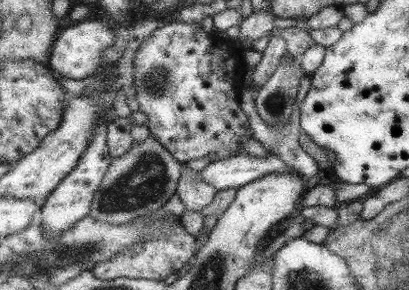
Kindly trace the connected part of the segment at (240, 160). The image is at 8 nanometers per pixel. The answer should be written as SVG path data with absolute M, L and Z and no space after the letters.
M246 153L236 154L230 159L220 159L208 164L200 171L201 180L210 183L217 191L228 188L240 188L255 178L270 173L284 174L292 172L291 166L286 167L278 156L270 154L260 158Z

